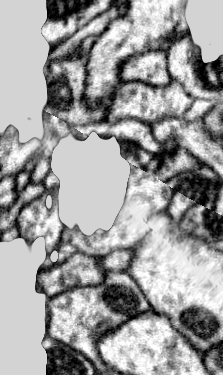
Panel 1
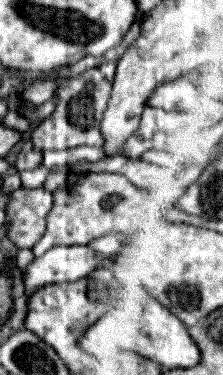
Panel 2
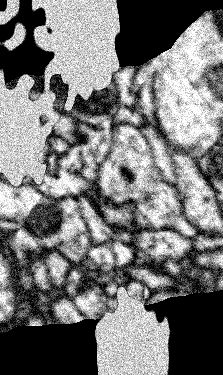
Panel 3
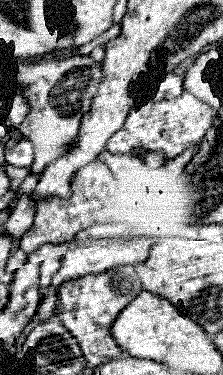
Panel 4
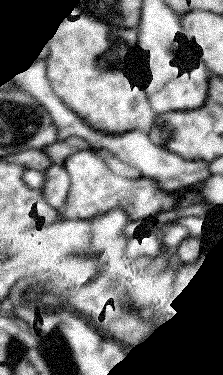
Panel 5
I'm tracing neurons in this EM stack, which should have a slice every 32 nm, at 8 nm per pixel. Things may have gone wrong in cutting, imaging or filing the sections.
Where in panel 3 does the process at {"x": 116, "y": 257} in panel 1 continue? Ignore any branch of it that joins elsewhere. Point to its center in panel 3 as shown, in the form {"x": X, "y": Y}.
{"x": 161, "y": 150}

